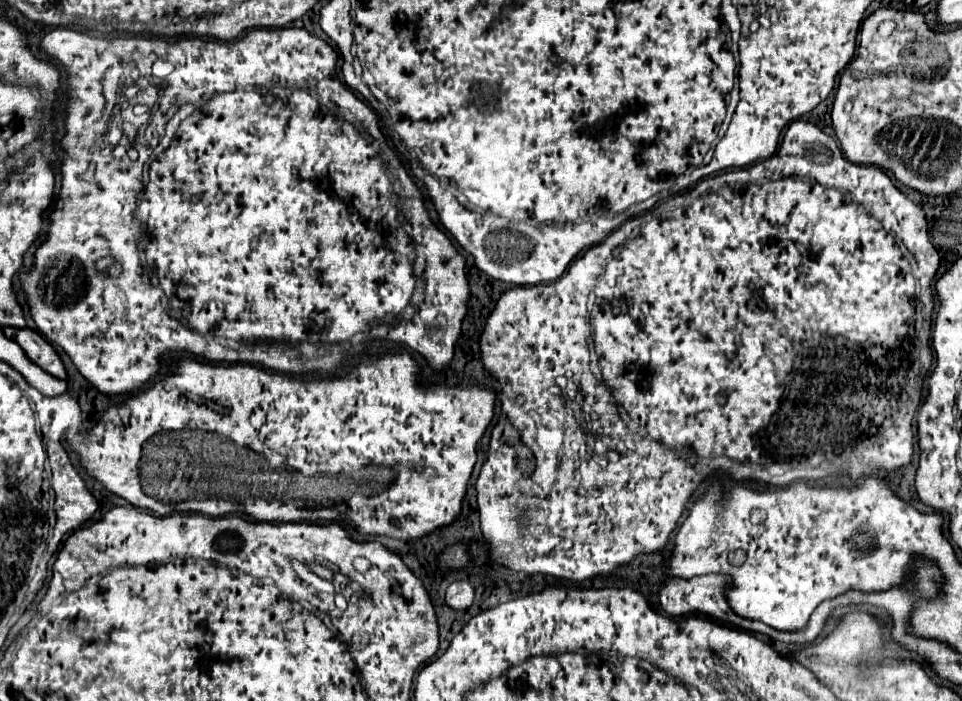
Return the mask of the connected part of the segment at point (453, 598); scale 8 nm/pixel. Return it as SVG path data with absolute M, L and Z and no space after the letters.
M454 582L446 590L446 604L454 610L470 608L472 600L474 600L474 592L472 592L470 582Z

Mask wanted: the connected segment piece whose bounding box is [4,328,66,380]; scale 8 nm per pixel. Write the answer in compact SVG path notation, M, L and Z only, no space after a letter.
M6 328L4 334L6 334L6 338L18 342L20 348L26 352L26 356L30 356L30 360L34 364L38 364L42 370L46 370L54 378L62 378L62 380L66 378L66 368L58 356L58 352L38 332L30 330L30 328L22 328L22 330Z

